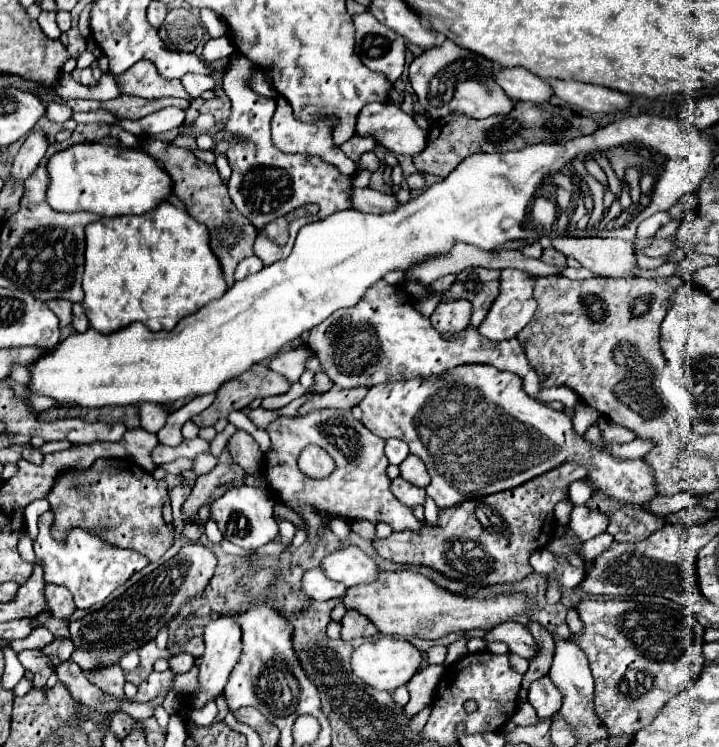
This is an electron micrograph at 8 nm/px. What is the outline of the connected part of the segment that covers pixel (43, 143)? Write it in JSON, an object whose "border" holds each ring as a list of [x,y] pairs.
{"border":[[[33,131],[33,133],[25,139],[25,143],[21,145],[19,153],[15,155],[11,173],[9,173],[9,177],[5,179],[5,183],[13,181],[13,179],[25,181],[27,177],[31,177],[31,173],[37,169],[37,165],[39,165],[41,159],[45,157],[45,151],[47,151],[47,139],[45,139],[45,135],[39,133],[39,131]]]}

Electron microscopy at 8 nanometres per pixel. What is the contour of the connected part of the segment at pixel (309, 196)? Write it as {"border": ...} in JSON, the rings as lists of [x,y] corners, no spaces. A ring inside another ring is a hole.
{"border":[[[243,55],[231,57],[231,67],[223,79],[223,89],[233,103],[231,117],[225,127],[215,133],[215,141],[233,137],[235,141],[227,149],[227,159],[231,165],[229,197],[233,205],[261,231],[269,221],[287,215],[289,211],[315,203],[321,207],[319,219],[329,217],[335,211],[351,209],[351,177],[341,175],[337,167],[329,165],[319,157],[307,157],[301,153],[287,155],[271,145],[271,117],[275,111],[275,101],[263,97],[249,89],[247,73],[251,73],[253,63],[243,59]]]}

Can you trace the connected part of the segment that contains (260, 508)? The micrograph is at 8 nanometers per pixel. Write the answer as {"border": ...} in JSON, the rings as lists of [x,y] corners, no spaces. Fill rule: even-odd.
{"border":[[[239,487],[239,489],[229,489],[229,493],[225,493],[221,499],[217,499],[211,505],[211,517],[217,521],[225,539],[229,539],[239,547],[255,551],[279,535],[273,507],[275,507],[275,497],[269,487],[267,489]]]}

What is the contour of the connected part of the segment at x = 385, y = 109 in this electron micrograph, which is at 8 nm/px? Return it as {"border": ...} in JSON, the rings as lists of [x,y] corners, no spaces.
{"border":[[[369,103],[359,111],[357,135],[371,135],[395,155],[417,155],[427,147],[427,131],[395,103]]]}

